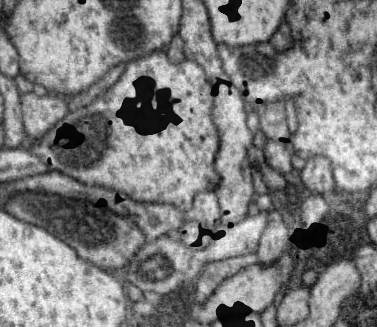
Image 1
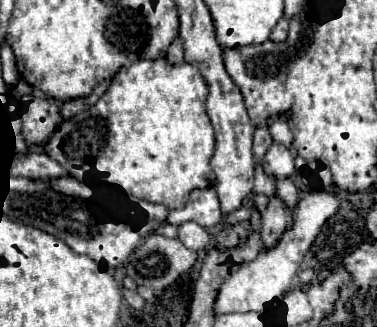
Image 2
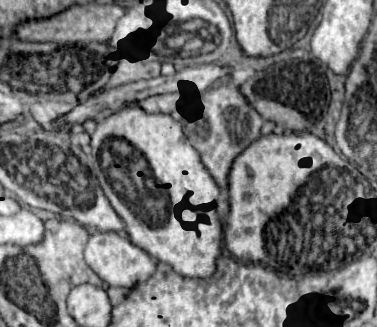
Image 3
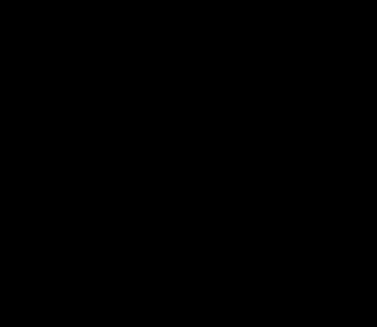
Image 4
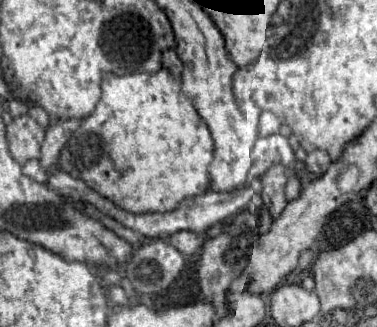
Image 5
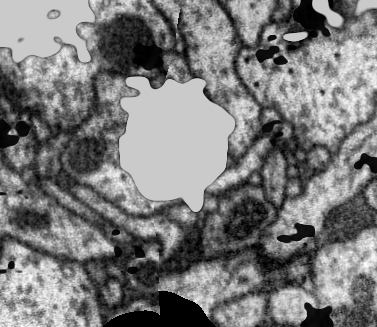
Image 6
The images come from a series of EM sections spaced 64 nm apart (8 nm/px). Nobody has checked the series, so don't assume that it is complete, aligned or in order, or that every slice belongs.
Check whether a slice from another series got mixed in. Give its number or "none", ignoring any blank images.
3

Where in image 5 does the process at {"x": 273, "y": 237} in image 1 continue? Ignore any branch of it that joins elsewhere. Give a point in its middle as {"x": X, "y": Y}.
{"x": 274, "y": 181}

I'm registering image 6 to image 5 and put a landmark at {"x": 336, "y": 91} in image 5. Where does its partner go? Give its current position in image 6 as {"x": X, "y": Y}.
{"x": 336, "y": 88}

